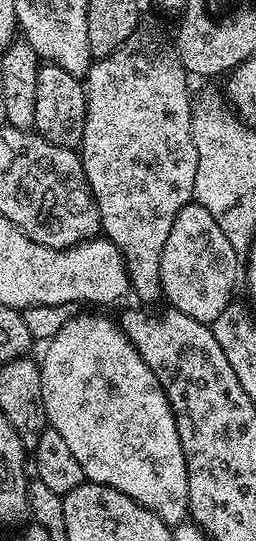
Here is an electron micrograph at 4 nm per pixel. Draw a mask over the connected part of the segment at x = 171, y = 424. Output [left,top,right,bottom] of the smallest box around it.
[39,315,189,525]

